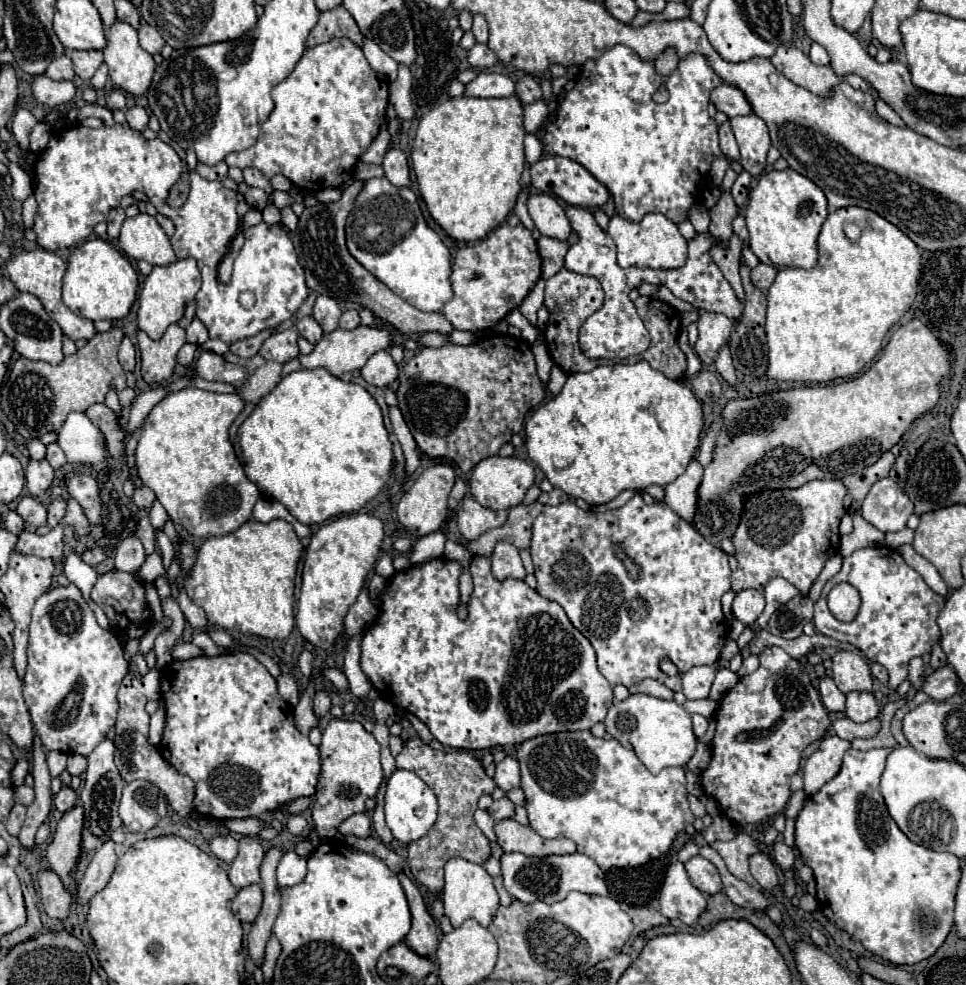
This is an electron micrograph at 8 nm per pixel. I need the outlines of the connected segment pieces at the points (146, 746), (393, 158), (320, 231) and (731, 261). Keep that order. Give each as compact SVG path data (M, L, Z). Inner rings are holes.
M148 672L146 676L134 676L134 674L126 674L126 678L122 680L122 686L118 690L118 702L120 702L120 710L118 710L118 720L116 720L116 736L114 736L114 746L116 746L116 766L120 770L120 776L126 782L132 782L134 778L142 778L148 780L150 784L158 786L160 792L166 796L168 804L174 808L174 812L182 818L186 816L194 816L194 782L190 780L190 776L178 772L174 766L170 766L170 762L166 762L162 758L162 754L158 752L158 746L152 746L148 742L148 722L150 716L144 710L148 700L156 700L160 698L160 672Z
M398 148L388 150L388 154L384 156L384 174L386 178L398 186L398 188L410 188L410 168L408 168L408 160L406 154Z
M354 180L350 186L344 188L342 198L338 202L316 204L312 208L304 208L298 230L294 234L294 248L298 252L300 266L306 272L308 288L316 294L324 294L334 300L356 302L362 308L368 308L370 312L374 312L376 318L380 318L382 322L394 326L396 330L400 330L404 334L440 332L444 336L450 336L450 332L454 328L440 312L428 314L428 312L420 312L418 308L410 306L406 300L402 300L398 294L394 294L386 284L382 284L378 278L374 278L348 252L346 242L344 242L344 224L354 206L354 198L360 194L362 186L364 186L364 180Z
M734 234L730 238L730 246L728 248L714 246L714 248L710 248L710 256L712 256L714 264L720 268L720 272L724 274L724 278L734 288L736 296L742 300L744 298L744 290L742 290L742 282L740 282L740 274L738 274L738 268L740 268L740 250L742 250L742 240Z

